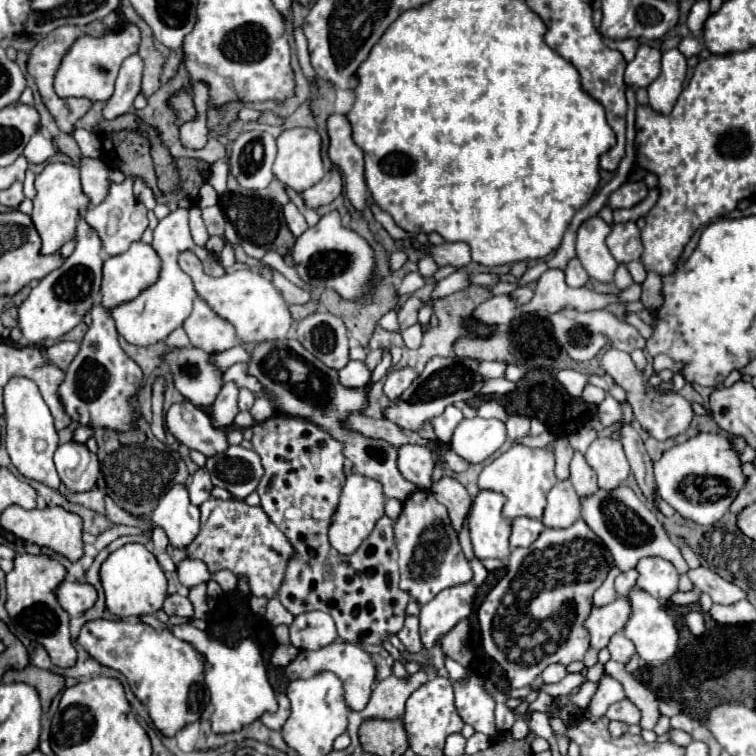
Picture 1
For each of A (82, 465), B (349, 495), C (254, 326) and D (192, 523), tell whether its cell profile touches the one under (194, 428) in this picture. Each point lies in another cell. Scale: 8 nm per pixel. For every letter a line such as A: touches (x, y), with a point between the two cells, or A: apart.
A: apart
B: apart
C: apart
D: apart

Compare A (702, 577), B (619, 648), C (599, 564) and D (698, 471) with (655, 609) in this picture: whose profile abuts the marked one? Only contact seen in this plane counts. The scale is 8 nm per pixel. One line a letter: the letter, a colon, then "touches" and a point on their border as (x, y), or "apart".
A: apart
B: touches (630, 640)
C: apart
D: apart

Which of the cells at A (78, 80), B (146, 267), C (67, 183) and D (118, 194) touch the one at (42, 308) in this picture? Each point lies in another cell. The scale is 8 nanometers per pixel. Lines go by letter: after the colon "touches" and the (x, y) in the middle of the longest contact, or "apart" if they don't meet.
A: apart
B: touches (101, 280)
C: touches (75, 226)
D: touches (96, 233)

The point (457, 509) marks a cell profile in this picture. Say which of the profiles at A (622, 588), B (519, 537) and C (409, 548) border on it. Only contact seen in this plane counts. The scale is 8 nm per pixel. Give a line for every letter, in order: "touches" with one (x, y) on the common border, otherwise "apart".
A: apart
B: apart
C: touches (445, 508)

